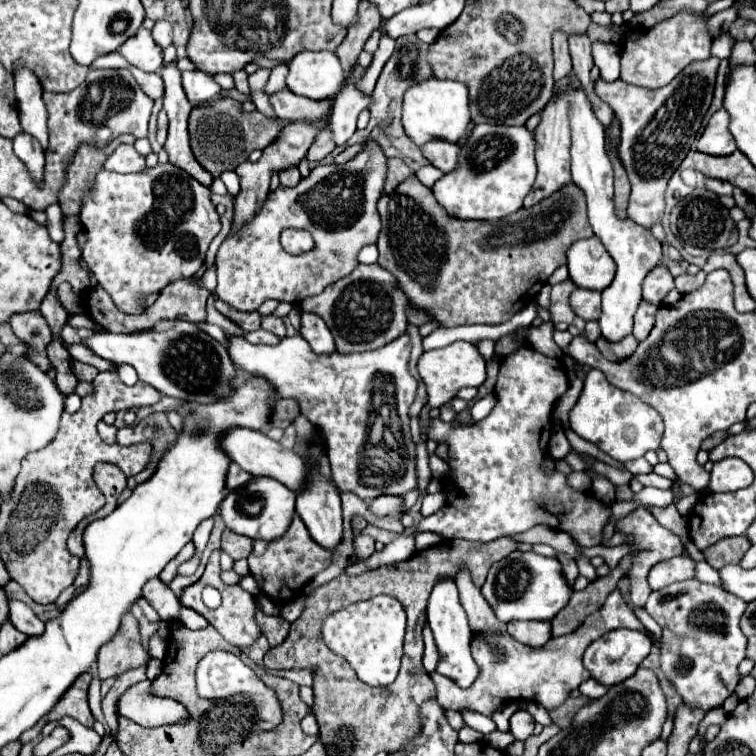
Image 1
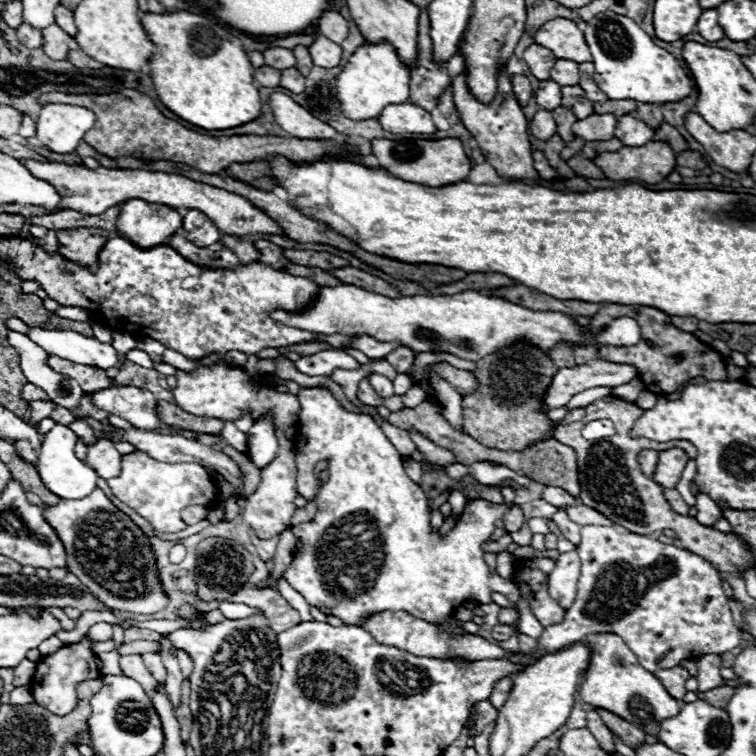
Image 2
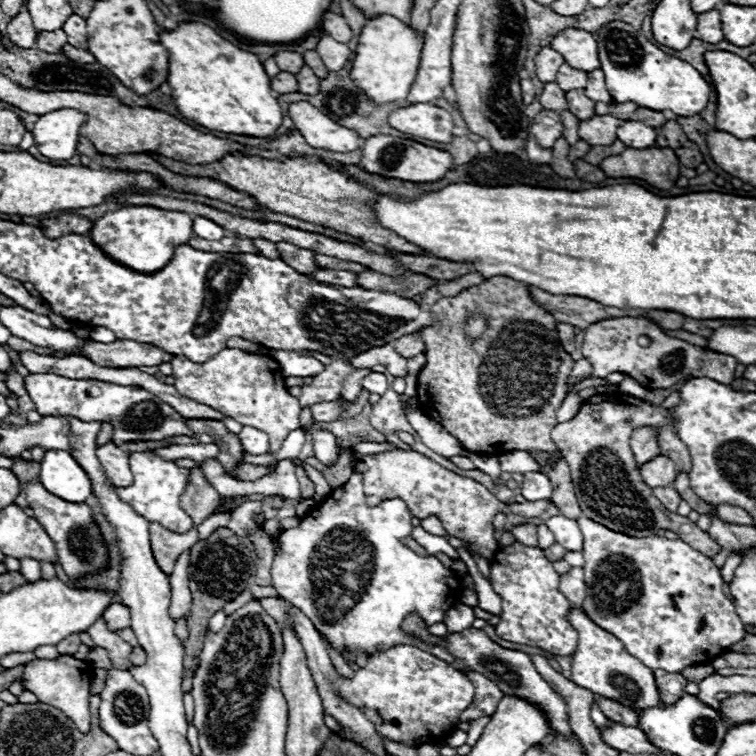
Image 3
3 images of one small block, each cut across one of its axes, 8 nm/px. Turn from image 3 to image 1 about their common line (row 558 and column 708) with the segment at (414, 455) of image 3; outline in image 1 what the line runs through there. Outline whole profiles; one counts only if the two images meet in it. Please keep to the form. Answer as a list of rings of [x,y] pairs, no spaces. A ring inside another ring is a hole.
[[[724,458],[714,462],[714,470],[710,474],[710,486],[706,492],[732,492],[746,488],[754,480],[752,470],[740,458]]]

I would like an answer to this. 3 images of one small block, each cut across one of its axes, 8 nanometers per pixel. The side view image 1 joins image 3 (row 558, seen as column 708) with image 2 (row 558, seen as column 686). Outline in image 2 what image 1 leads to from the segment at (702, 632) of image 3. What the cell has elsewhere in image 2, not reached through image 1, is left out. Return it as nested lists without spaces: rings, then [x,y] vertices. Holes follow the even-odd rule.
[[[582,526],[582,542],[578,544],[582,572],[578,580],[578,594],[566,612],[566,620],[556,626],[544,628],[538,640],[538,654],[560,650],[562,646],[584,640],[588,634],[610,632],[626,640],[636,654],[642,668],[656,672],[660,668],[680,666],[682,660],[694,660],[706,654],[724,654],[742,642],[742,630],[732,618],[728,596],[720,584],[720,572],[702,556],[692,554],[674,544],[662,544],[656,538],[634,534],[610,526]]]

